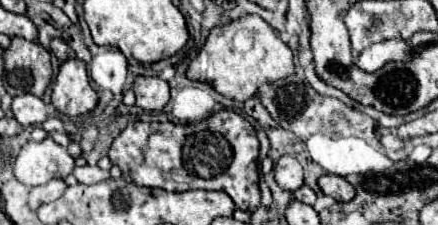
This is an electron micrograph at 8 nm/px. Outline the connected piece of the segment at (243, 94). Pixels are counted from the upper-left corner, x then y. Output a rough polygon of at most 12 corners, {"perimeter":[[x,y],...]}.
{"perimeter":[[263,18],[211,30],[187,78],[245,102],[295,72]]}

